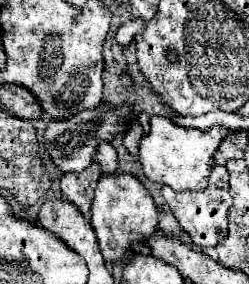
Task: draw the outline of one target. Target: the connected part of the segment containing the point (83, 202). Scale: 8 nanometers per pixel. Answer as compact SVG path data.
M92 163L88 169L80 173L64 173L60 179L60 189L64 199L68 199L72 205L78 207L80 213L88 213L94 197L94 183L101 178L101 171L96 163Z

